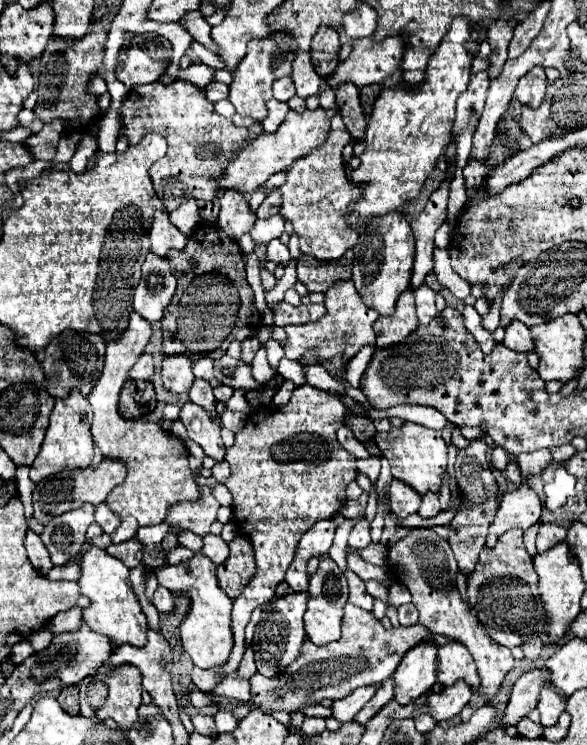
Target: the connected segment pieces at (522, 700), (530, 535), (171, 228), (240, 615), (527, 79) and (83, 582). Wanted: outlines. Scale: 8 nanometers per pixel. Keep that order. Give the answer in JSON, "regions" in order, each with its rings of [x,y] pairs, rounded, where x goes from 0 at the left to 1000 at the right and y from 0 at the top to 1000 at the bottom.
{"regions":[[[[906,899],[906,902],[896,902],[893,907],[886,907],[872,923],[872,932],[869,932],[869,940],[865,940],[852,974],[855,977],[876,974],[879,969],[886,969],[886,964],[893,964],[903,953],[910,953],[917,945],[920,926],[927,921],[937,921],[930,899],[927,902]]],[[[910,703],[906,709],[899,709],[896,714],[893,714],[893,733],[896,733],[896,738],[899,738],[899,744],[903,744],[903,749],[910,752],[910,746],[913,746],[913,717],[917,717],[917,703]]],[[[266,285],[262,287],[262,298],[256,306],[256,336],[279,346],[286,341],[286,336],[300,333],[310,336],[320,325],[320,317],[313,317],[290,295],[286,295],[286,285]]],[[[508,518],[497,526],[494,540],[484,548],[457,545],[446,550],[436,550],[422,558],[419,572],[402,583],[399,596],[385,604],[385,620],[392,623],[392,639],[382,647],[385,655],[395,663],[395,682],[399,682],[399,698],[405,701],[405,711],[426,722],[433,741],[436,741],[436,773],[426,779],[426,784],[416,789],[416,795],[399,805],[395,819],[395,848],[399,848],[399,870],[392,878],[392,886],[375,894],[371,899],[341,899],[324,902],[327,915],[344,926],[361,926],[371,915],[378,915],[385,907],[402,902],[412,881],[416,881],[416,843],[429,827],[429,821],[467,803],[470,787],[484,779],[484,770],[501,752],[504,730],[511,728],[511,719],[528,711],[538,701],[566,695],[589,674],[589,652],[606,644],[610,628],[606,615],[589,607],[579,593],[572,591],[572,577],[586,569],[589,561],[589,545],[579,534],[542,523],[535,518]]],[[[913,89],[913,91],[906,91],[893,105],[886,105],[886,110],[882,110],[882,115],[879,115],[879,123],[876,123],[876,132],[879,132],[889,142],[917,145],[917,142],[923,140],[923,134],[927,134],[930,115],[934,115],[934,107],[930,107],[927,91]]],[[[153,736],[140,749],[140,773],[133,779],[143,800],[153,803],[153,813],[143,816],[143,835],[157,848],[177,851],[191,859],[191,870],[208,864],[245,867],[252,862],[252,838],[249,824],[225,792],[221,765],[201,752],[181,744],[181,738]]]]}

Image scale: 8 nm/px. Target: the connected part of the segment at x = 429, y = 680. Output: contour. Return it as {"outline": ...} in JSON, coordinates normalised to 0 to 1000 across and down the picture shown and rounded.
{"outline":[[[712,864],[681,889],[671,902],[671,940],[698,945],[736,926],[743,915],[743,867]]]}

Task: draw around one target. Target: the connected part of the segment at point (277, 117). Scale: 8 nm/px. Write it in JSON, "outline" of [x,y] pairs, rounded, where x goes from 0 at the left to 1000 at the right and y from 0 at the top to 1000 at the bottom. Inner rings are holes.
{"outline":[[[457,134],[457,156],[453,156],[453,161],[446,164],[446,174],[450,177],[457,177],[457,180],[463,180],[463,177],[470,177],[474,174],[474,169],[484,164],[484,158],[487,158],[487,153],[491,153],[491,140],[480,140],[480,137],[474,137],[474,134]]]}

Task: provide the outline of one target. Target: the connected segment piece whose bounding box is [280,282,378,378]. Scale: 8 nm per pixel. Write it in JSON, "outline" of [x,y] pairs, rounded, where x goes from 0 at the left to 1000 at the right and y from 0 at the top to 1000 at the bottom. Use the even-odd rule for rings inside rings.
{"outline":[[[572,379],[559,392],[555,392],[555,413],[566,413],[552,427],[542,432],[525,432],[525,435],[508,435],[508,438],[487,438],[491,454],[480,462],[487,481],[491,483],[511,483],[525,470],[538,470],[538,486],[552,491],[566,505],[586,507],[586,499],[593,494],[593,486],[620,467],[620,464],[637,464],[637,443],[634,435],[644,430],[644,421],[620,411],[613,395],[606,392],[600,379]]]}

